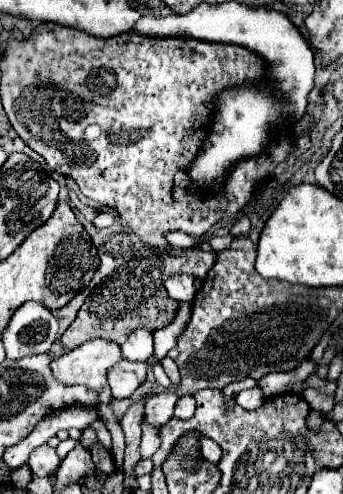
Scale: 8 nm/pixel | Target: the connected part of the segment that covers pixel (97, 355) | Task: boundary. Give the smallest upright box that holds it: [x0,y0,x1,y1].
[55,338,123,404]

